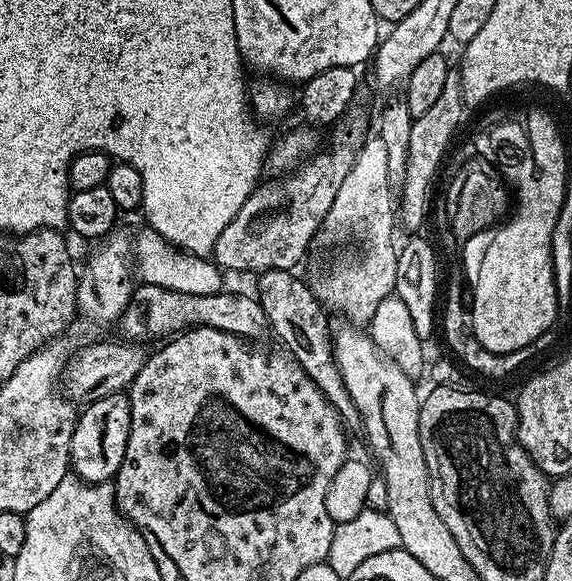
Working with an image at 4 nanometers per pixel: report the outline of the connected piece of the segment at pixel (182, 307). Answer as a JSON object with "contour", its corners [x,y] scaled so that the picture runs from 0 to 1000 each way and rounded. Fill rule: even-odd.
{"contour":[[[245,487],[238,494],[236,508],[229,511],[229,523],[217,534],[212,552],[215,563],[213,575],[229,589],[255,589],[253,585],[276,587],[280,582],[297,582],[330,565],[378,565],[388,571],[406,571],[407,577],[423,582],[432,589],[453,589],[460,577],[469,577],[470,559],[463,547],[463,534],[453,525],[451,515],[444,508],[430,509],[425,503],[400,503],[388,499],[383,504],[362,506],[327,506],[311,504],[309,499],[285,497],[281,492]]]}

